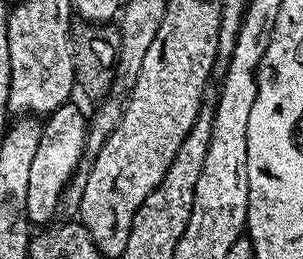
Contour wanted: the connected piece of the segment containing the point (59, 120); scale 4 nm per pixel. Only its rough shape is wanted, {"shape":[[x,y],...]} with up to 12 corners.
{"shape":[[74,102],[45,117],[26,219],[51,223],[86,150]]}

